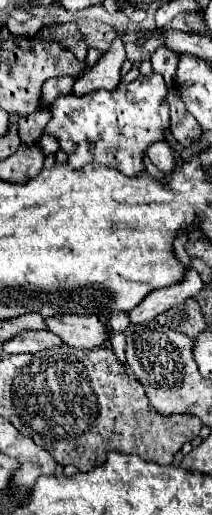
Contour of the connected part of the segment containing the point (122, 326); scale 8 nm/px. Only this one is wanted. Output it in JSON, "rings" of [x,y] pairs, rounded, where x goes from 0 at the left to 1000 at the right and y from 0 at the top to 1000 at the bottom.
{"rings":[[[552,606],[547,610],[524,610],[514,629],[533,643],[585,645],[613,631],[613,619],[594,606]]]}

